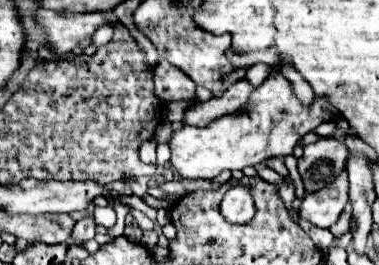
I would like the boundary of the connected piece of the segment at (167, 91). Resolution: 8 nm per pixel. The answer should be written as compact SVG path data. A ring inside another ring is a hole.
M167 60L155 66L155 92L163 102L171 100L197 100L195 82L189 80L181 70L177 70Z

